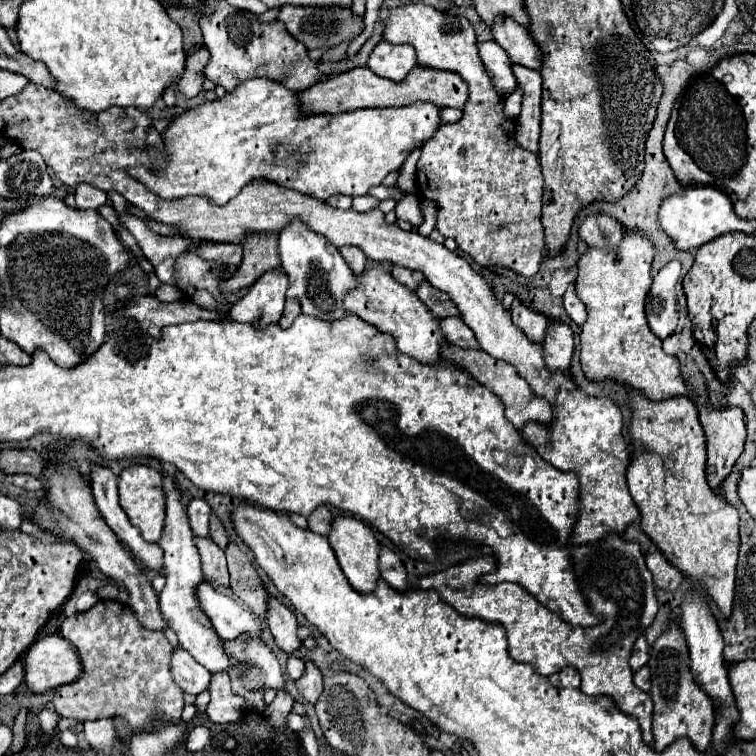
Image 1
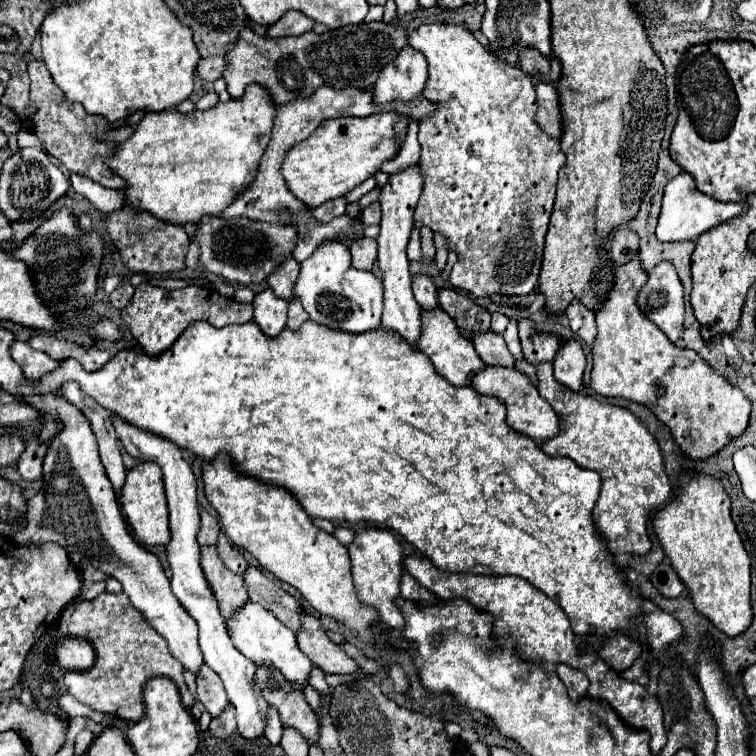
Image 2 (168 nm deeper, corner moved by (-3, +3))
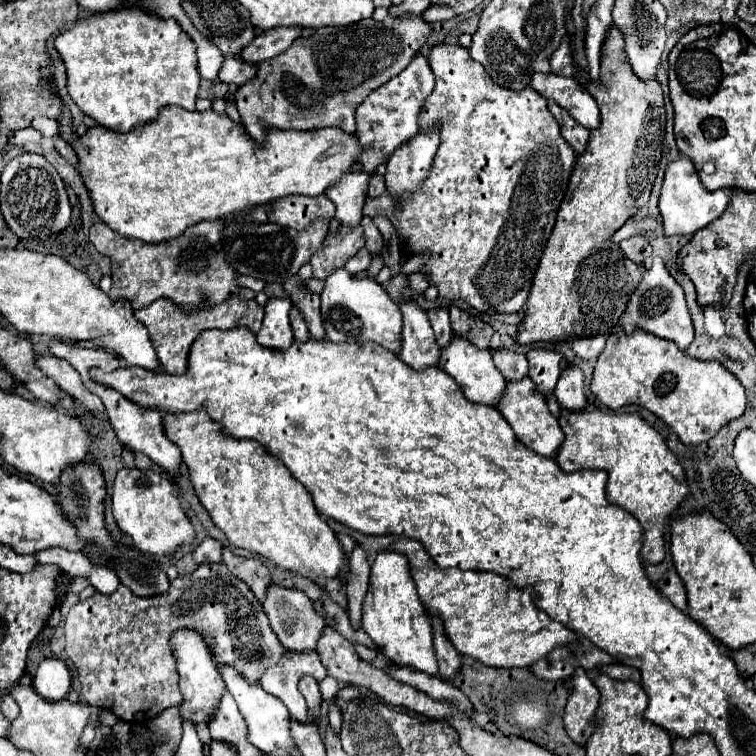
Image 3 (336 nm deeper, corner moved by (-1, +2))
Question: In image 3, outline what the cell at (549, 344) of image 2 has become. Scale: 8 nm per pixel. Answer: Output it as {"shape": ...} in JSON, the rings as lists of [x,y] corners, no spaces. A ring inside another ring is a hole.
{"shape":[[[532,349],[526,353],[528,357],[528,377],[536,383],[540,393],[550,393],[554,391],[554,385],[560,377],[560,361],[562,355],[558,351],[550,349]]]}

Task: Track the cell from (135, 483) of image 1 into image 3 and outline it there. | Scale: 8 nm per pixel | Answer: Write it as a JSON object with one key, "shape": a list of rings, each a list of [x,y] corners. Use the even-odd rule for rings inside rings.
{"shape":[[[120,469],[116,479],[114,479],[114,487],[112,487],[112,513],[114,519],[118,523],[118,527],[132,537],[136,549],[150,553],[150,555],[166,555],[166,553],[174,553],[182,543],[192,543],[194,539],[194,527],[190,525],[190,521],[186,519],[178,497],[172,493],[172,481],[168,475],[164,475],[162,471],[156,469]]]}

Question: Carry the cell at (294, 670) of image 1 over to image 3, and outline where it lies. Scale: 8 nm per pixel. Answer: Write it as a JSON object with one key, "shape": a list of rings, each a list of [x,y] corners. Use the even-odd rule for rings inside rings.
{"shape":[[[332,697],[330,703],[328,703],[328,721],[330,721],[332,729],[338,733],[338,731],[340,731],[342,717],[340,717],[340,709],[338,709],[338,705],[334,705],[334,697]]]}

